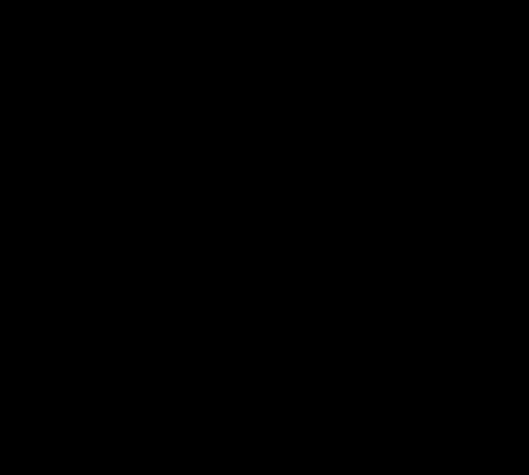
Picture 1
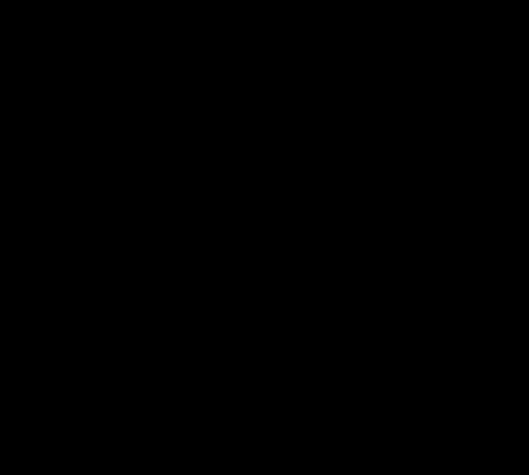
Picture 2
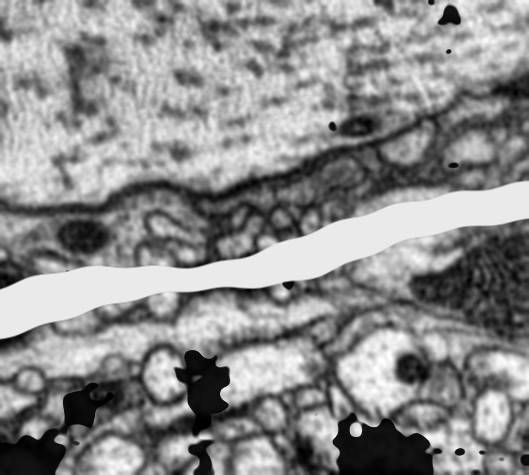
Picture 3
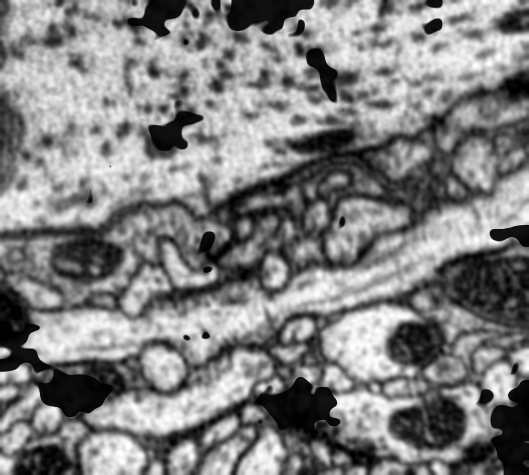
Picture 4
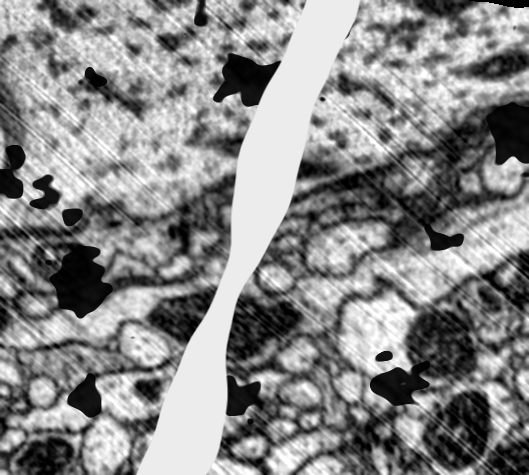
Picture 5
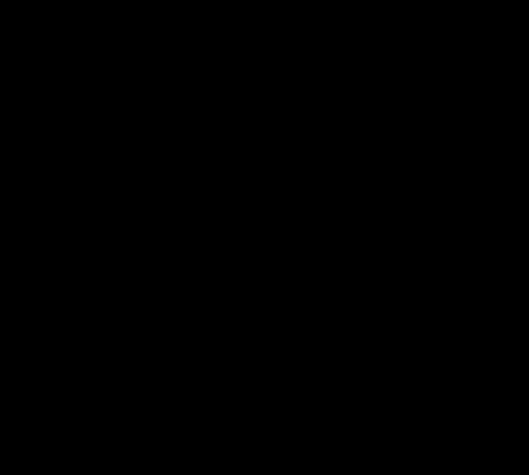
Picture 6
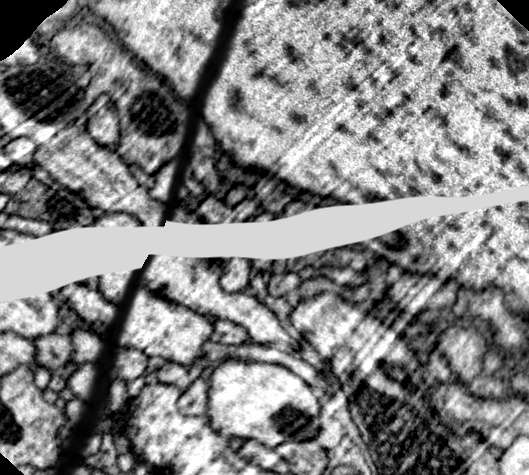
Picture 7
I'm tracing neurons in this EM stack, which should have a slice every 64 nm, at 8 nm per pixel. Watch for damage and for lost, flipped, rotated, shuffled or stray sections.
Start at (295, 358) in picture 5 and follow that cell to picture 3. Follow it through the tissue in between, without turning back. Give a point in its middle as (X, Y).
(325, 329)

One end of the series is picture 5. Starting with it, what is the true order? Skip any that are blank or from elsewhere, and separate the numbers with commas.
5, 4, 7, 3

